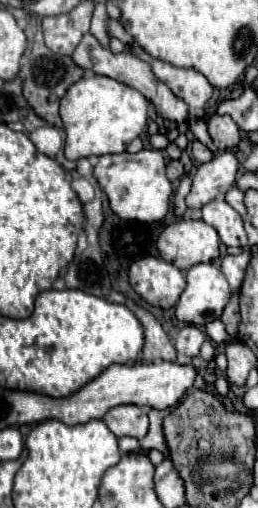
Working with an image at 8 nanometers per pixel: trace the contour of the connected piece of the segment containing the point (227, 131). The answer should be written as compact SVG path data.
M211 115L207 119L207 127L209 127L209 135L213 139L213 143L217 145L217 149L221 151L229 151L233 147L237 147L239 143L239 127L235 125L235 121L227 115Z

